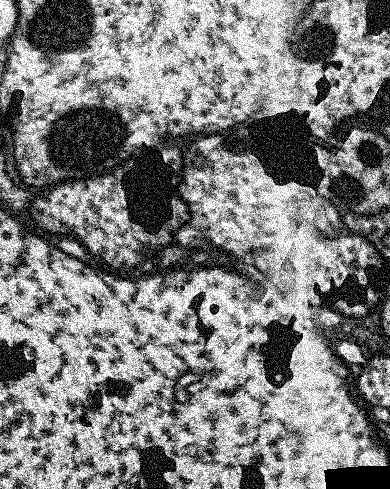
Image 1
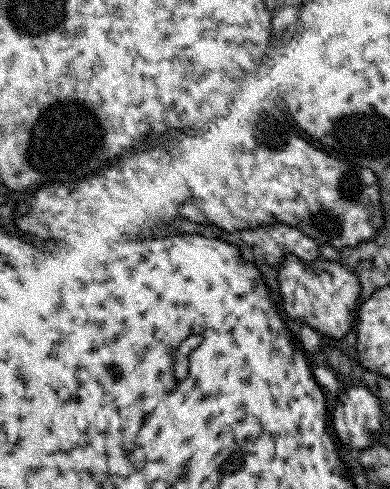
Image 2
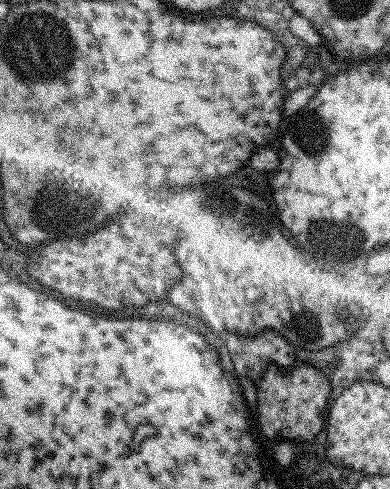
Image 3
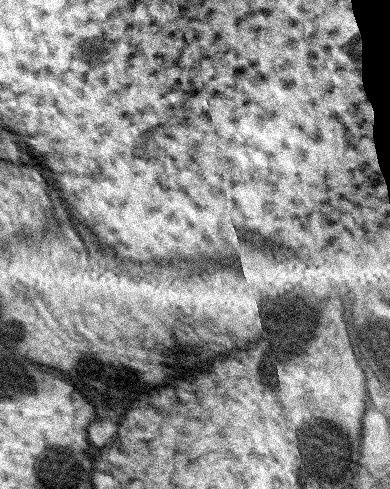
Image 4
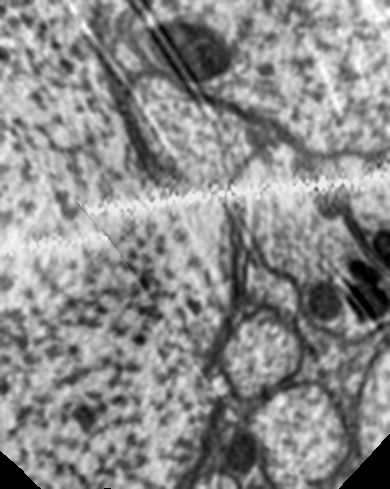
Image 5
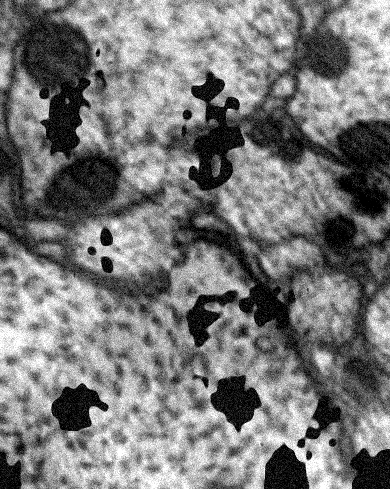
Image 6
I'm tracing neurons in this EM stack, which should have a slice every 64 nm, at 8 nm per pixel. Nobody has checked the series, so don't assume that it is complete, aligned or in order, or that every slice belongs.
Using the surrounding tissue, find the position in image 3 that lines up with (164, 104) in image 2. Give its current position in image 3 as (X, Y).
(154, 163)

